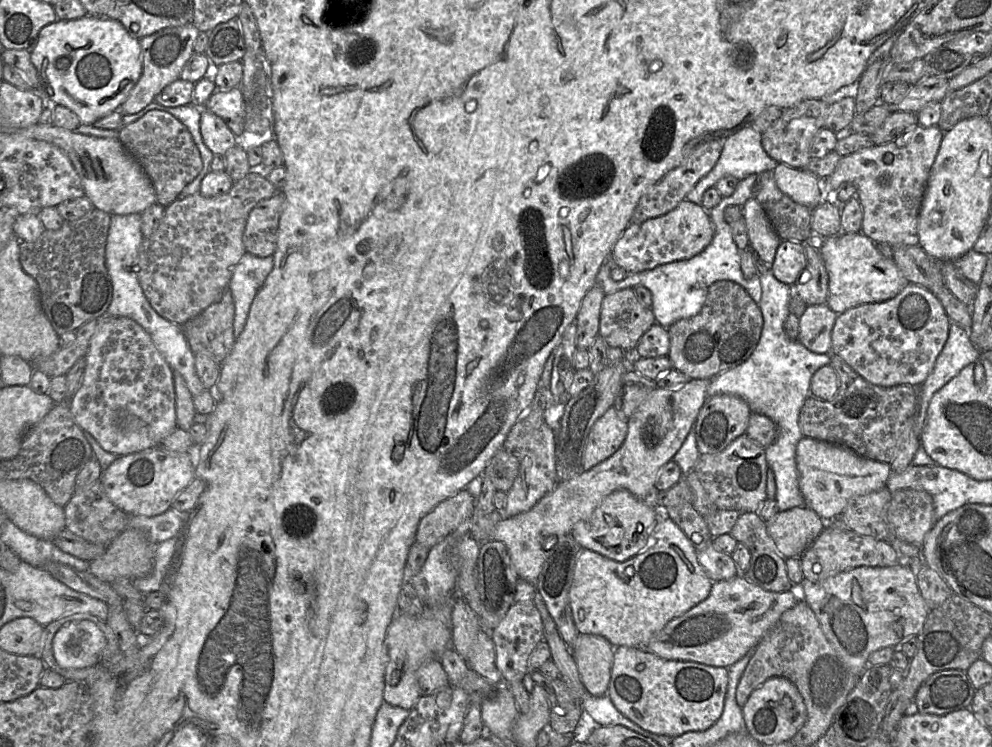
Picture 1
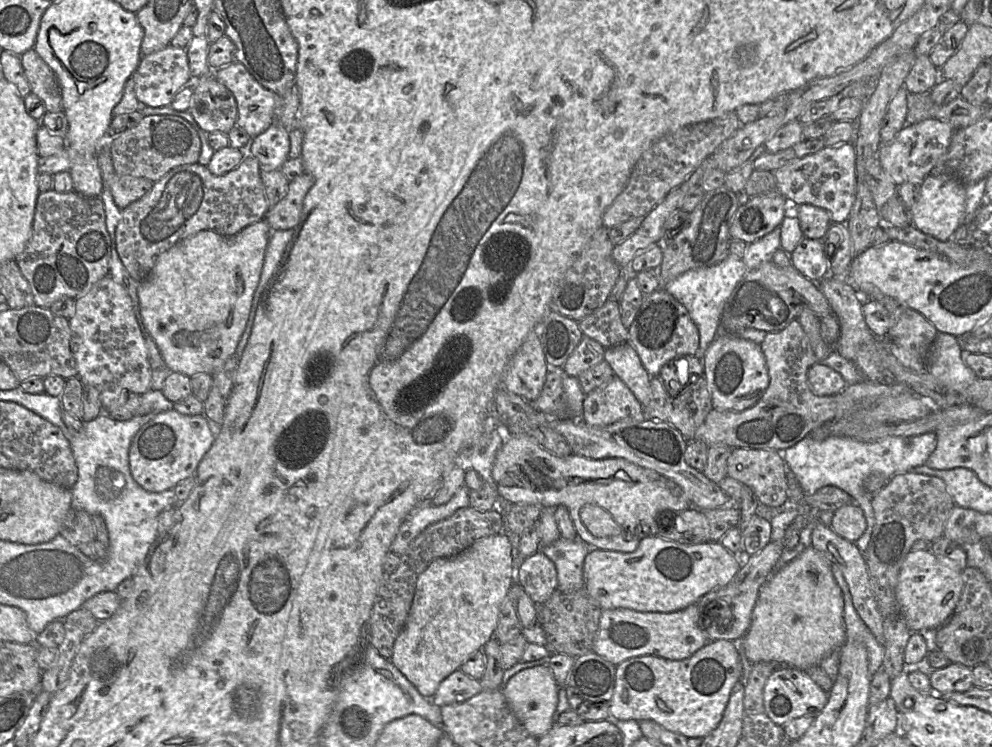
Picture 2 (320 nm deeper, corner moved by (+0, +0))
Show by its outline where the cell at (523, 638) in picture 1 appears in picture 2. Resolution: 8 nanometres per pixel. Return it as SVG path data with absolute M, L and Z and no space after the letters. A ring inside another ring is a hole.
M539 550L516 568L516 583L521 585L536 605L542 605L557 589L556 566Z

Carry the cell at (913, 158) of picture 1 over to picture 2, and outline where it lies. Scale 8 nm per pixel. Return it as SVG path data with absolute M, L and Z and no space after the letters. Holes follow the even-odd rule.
M853 143L825 146L818 152L795 158L773 172L777 190L792 205L811 204L827 210L832 223L846 223L856 198L856 150Z

